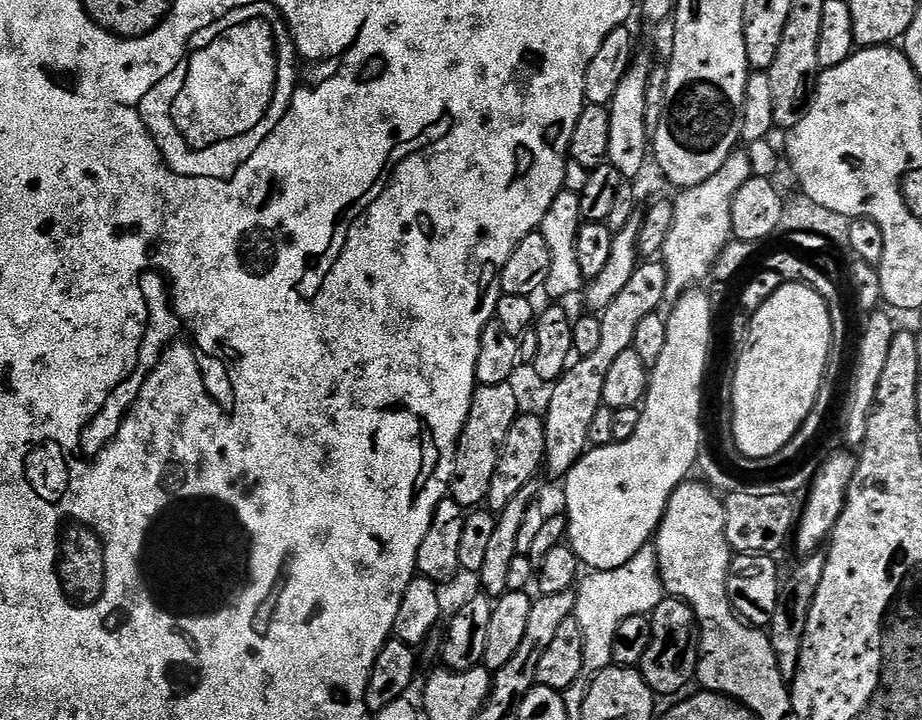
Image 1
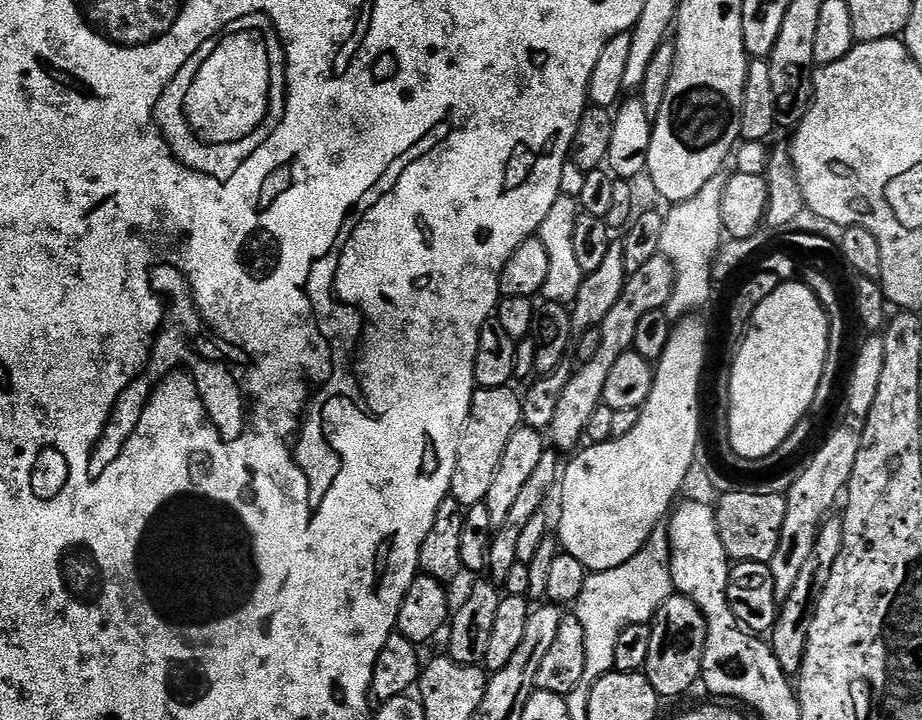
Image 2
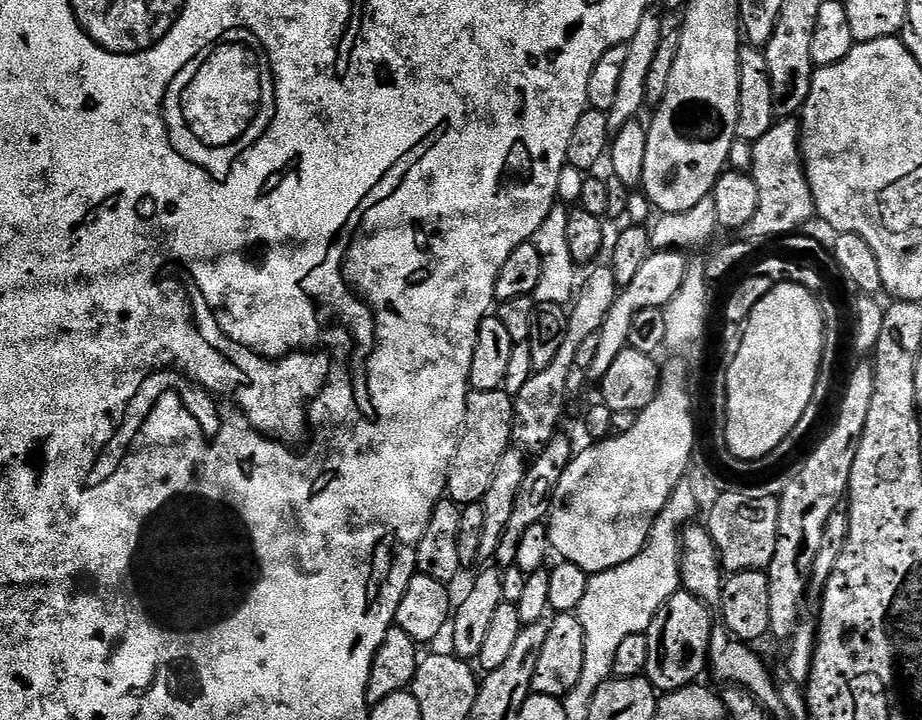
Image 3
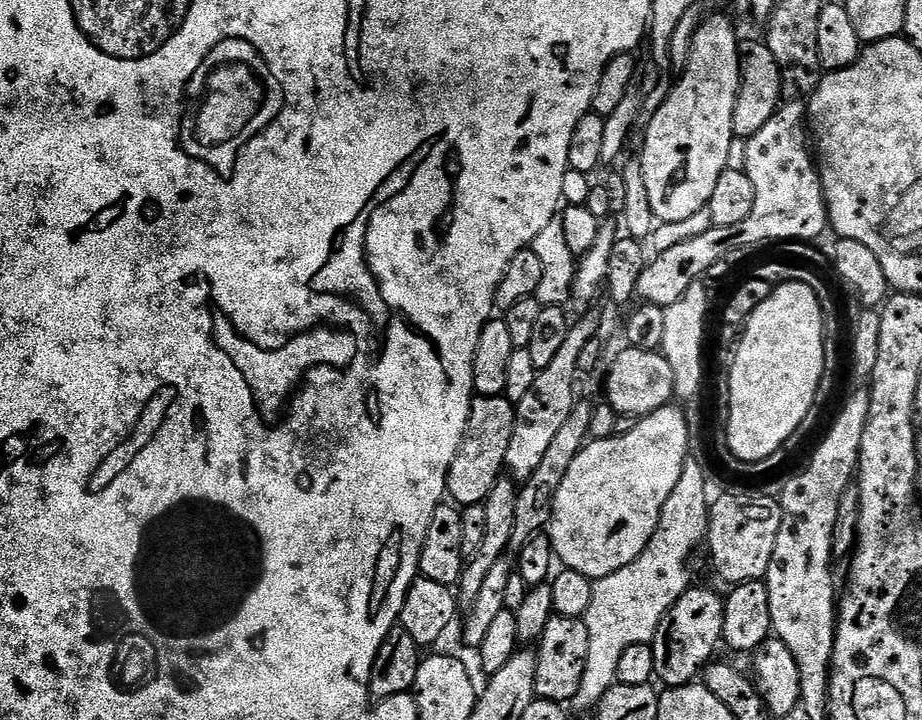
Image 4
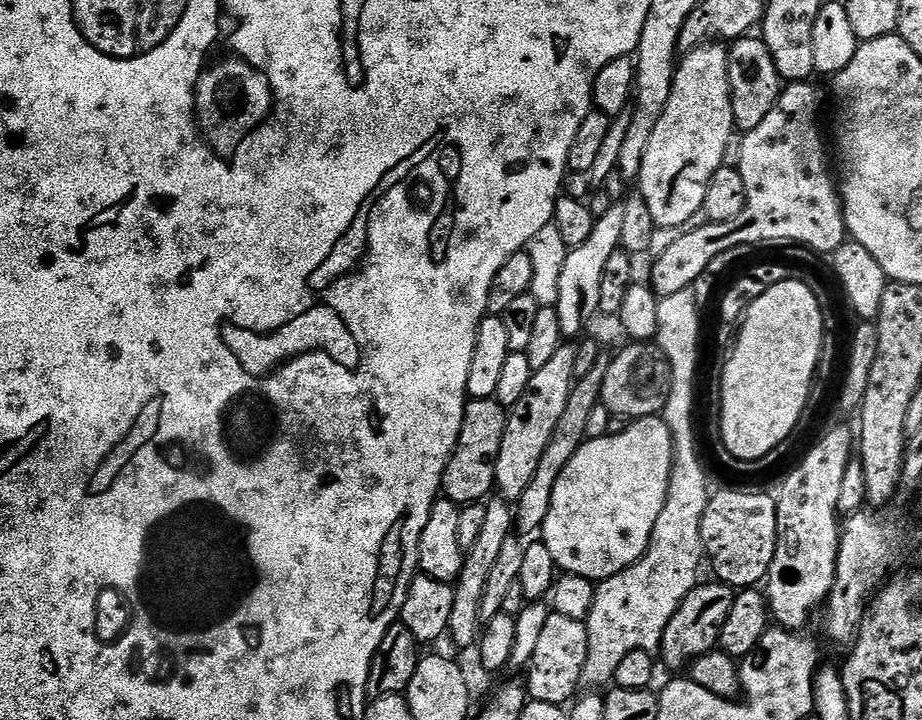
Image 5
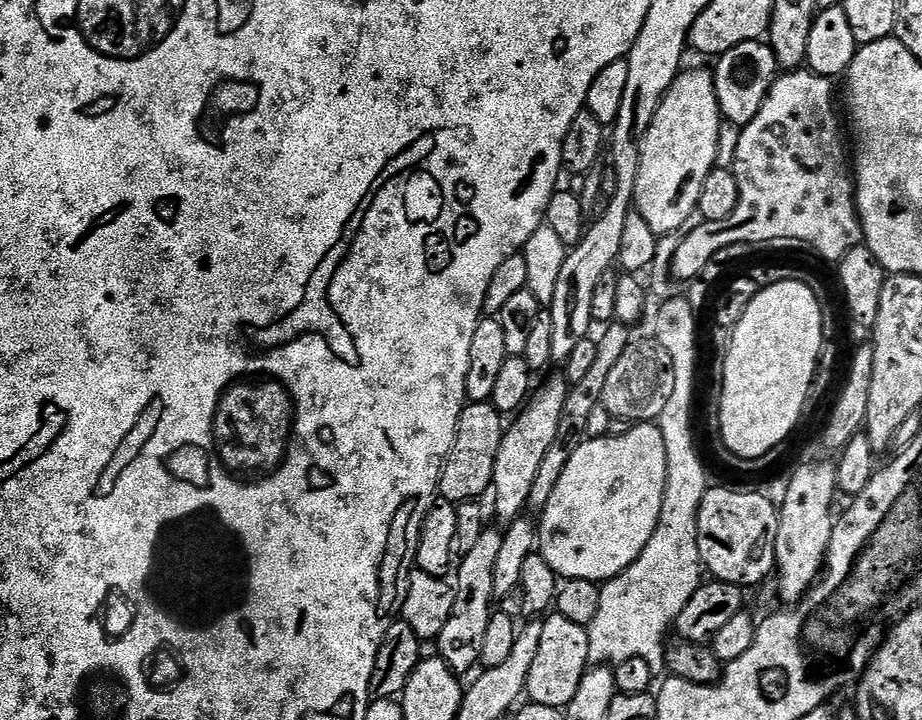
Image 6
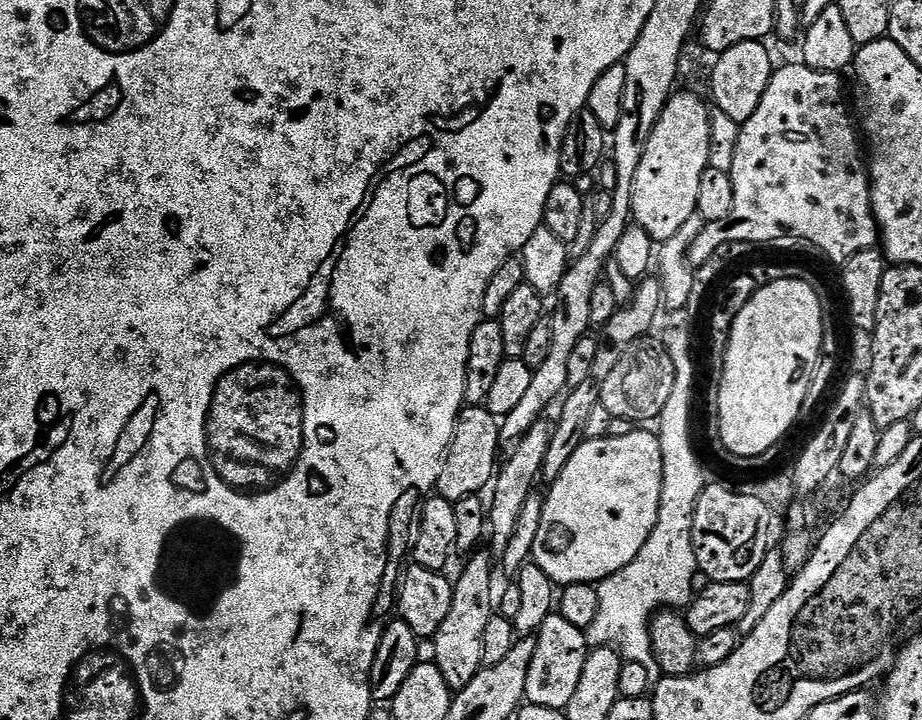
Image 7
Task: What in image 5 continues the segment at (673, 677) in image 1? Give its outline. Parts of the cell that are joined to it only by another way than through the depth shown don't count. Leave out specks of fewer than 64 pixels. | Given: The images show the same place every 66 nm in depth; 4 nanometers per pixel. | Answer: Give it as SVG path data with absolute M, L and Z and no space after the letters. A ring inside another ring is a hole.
M697 583L696 588L690 590L690 594L686 594L682 606L674 610L674 618L670 618L662 634L658 656L662 664L664 659L664 664L668 668L680 668L683 664L684 668L691 665L693 661L711 652L720 643L722 626L726 626L726 618L730 618L730 610L736 601L736 592L729 584L704 583Z

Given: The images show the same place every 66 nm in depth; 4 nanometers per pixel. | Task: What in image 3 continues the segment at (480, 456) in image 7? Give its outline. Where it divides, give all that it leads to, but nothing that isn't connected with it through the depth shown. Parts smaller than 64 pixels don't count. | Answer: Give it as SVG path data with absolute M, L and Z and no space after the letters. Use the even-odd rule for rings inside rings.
M469 391L468 413L456 446L456 456L452 459L452 468L448 472L447 499L461 506L483 501L486 490L490 490L490 482L494 482L494 474L502 462L502 456L513 443L512 424L515 420L516 406L513 397L507 392Z

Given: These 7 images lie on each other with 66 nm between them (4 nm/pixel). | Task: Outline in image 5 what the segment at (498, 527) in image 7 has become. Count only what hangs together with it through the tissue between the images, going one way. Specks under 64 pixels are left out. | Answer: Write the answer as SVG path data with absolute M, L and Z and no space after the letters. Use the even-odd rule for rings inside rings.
M572 342L561 343L559 350L541 369L533 371L530 386L526 386L526 394L508 412L506 430L502 434L502 447L498 450L496 463L495 491L499 499L515 502L522 498L526 486L534 479L538 470L538 461L546 454L546 446L550 446L550 438L554 438L554 429L562 414L566 411L566 401L570 399L570 390L577 379L574 374L574 358L577 345Z

